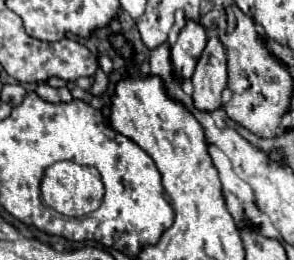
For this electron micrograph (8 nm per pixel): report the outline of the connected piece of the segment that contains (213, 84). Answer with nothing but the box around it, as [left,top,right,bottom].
[191,38,227,112]

